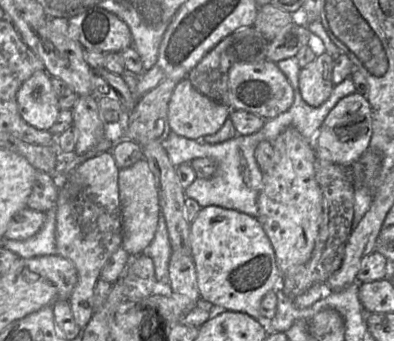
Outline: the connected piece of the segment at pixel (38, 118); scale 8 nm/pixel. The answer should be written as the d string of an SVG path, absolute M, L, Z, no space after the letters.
M45 69L36 71L21 85L16 100L21 117L39 130L49 131L60 112L58 96Z

